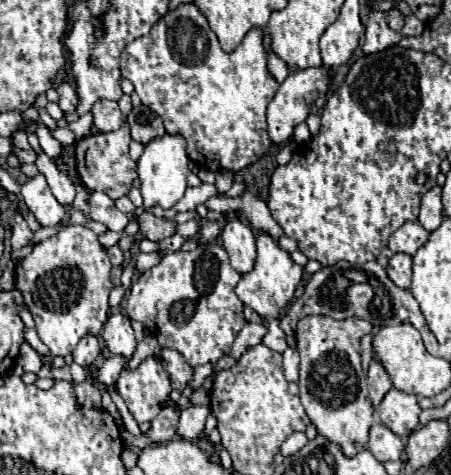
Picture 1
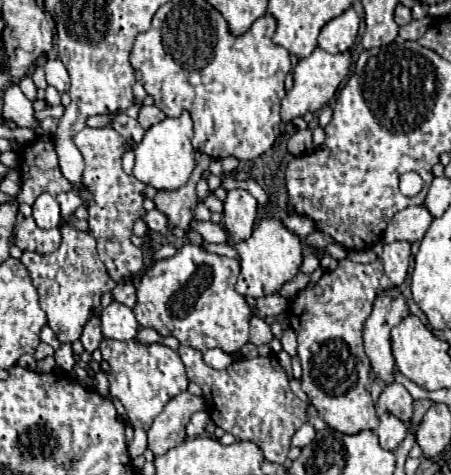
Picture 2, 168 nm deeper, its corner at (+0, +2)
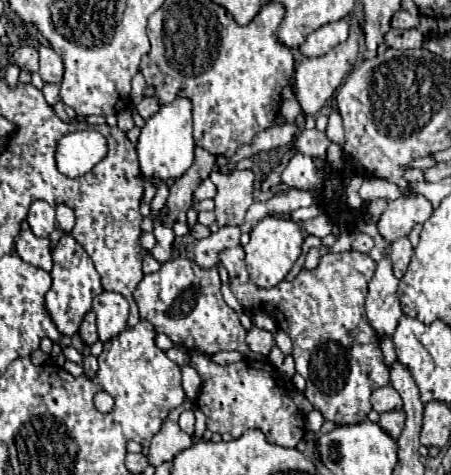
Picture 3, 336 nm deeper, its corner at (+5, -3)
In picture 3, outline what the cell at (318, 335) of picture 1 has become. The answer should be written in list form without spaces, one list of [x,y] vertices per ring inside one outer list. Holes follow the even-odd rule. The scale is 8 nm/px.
[[[241,246],[229,248],[221,252],[221,264],[229,272],[231,280],[231,292],[239,300],[239,304],[247,312],[257,312],[263,310],[273,320],[277,326],[293,340],[293,358],[297,364],[297,372],[307,380],[305,396],[307,400],[321,410],[325,420],[337,422],[337,424],[357,424],[367,418],[369,412],[369,398],[371,392],[383,384],[389,384],[389,366],[383,362],[383,352],[379,348],[379,338],[375,336],[375,330],[371,324],[367,324],[365,312],[365,296],[367,296],[367,284],[375,272],[377,262],[369,254],[361,252],[329,252],[321,256],[319,264],[313,270],[303,268],[295,280],[279,282],[273,288],[257,288],[251,284],[249,272],[245,268],[245,252]]]

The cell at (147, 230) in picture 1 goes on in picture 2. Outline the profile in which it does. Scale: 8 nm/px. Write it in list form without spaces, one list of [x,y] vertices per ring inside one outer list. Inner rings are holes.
[[[196,153],[196,167],[194,167],[188,183],[184,187],[180,187],[178,191],[160,191],[154,197],[156,209],[168,217],[170,227],[180,227],[180,229],[190,227],[194,209],[198,205],[196,183],[200,181],[200,177],[208,169],[208,165],[210,165],[210,157],[204,153]]]

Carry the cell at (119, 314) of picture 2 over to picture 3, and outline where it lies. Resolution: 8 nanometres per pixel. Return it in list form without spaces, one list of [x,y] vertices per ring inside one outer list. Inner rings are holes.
[[[101,292],[93,300],[93,312],[97,314],[99,340],[107,342],[125,330],[127,316],[129,316],[129,304],[125,296],[117,292]]]

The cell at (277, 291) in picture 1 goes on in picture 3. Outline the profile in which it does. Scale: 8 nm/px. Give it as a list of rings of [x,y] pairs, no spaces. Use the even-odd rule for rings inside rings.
[[[265,216],[251,230],[251,240],[245,246],[245,254],[247,254],[245,262],[247,262],[251,280],[259,288],[277,286],[287,276],[287,272],[293,268],[295,260],[299,258],[301,244],[303,244],[303,230],[301,230],[299,222],[295,222],[291,218],[283,218],[283,216]]]

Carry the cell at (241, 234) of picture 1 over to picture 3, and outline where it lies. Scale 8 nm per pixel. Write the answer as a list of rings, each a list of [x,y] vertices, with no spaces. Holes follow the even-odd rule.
[[[213,170],[209,178],[217,186],[217,224],[243,224],[245,212],[253,204],[255,174],[251,170],[235,170],[231,174],[221,174],[219,170]]]

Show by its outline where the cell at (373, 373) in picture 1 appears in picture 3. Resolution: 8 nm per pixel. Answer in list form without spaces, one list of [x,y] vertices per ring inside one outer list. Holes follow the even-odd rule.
[[[385,250],[369,282],[369,294],[367,294],[367,304],[365,304],[367,318],[379,338],[385,334],[393,334],[399,318],[403,316],[399,298],[397,298],[397,284],[399,280],[395,278],[391,270],[389,250]]]

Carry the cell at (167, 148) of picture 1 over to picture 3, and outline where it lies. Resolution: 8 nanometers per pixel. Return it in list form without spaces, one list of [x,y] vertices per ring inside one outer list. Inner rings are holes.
[[[177,96],[171,104],[161,104],[159,112],[155,112],[155,116],[149,116],[141,128],[137,154],[143,176],[155,176],[161,180],[183,176],[193,164],[193,148],[195,142],[191,128],[191,100],[187,100],[187,96]]]

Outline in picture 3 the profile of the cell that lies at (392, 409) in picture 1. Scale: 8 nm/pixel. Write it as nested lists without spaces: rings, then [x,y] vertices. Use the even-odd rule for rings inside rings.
[[[391,384],[373,390],[373,394],[371,394],[371,404],[373,404],[373,410],[377,410],[379,414],[381,414],[381,412],[401,410],[401,408],[403,408],[403,400],[401,400],[399,392],[395,392],[395,388],[393,388]]]

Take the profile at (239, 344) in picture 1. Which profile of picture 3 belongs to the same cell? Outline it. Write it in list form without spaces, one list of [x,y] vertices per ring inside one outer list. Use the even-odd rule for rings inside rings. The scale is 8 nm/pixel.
[[[251,328],[247,332],[247,344],[251,348],[251,352],[267,356],[271,352],[271,348],[275,346],[275,338],[271,332],[267,330],[259,330],[259,328]]]

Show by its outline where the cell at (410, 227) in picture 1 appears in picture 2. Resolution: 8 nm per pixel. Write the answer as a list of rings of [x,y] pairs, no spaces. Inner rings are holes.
[[[424,205],[406,207],[394,215],[394,219],[388,223],[382,239],[384,239],[384,243],[392,243],[392,241],[416,243],[426,235],[430,223],[432,223],[432,215],[426,211]]]

